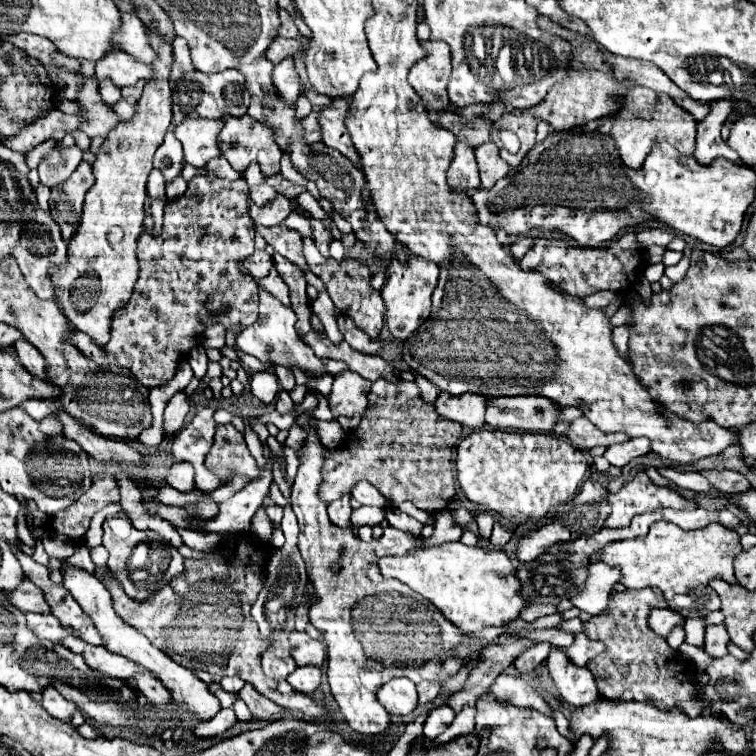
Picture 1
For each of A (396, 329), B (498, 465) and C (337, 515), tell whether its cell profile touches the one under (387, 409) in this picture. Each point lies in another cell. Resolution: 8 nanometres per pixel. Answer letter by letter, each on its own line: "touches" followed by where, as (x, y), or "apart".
A: apart
B: touches (455, 459)
C: touches (339, 498)

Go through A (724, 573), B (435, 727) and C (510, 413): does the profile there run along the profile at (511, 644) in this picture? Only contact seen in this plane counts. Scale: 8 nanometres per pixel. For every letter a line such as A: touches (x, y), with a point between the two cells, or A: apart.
A: apart
B: touches (451, 708)
C: apart

